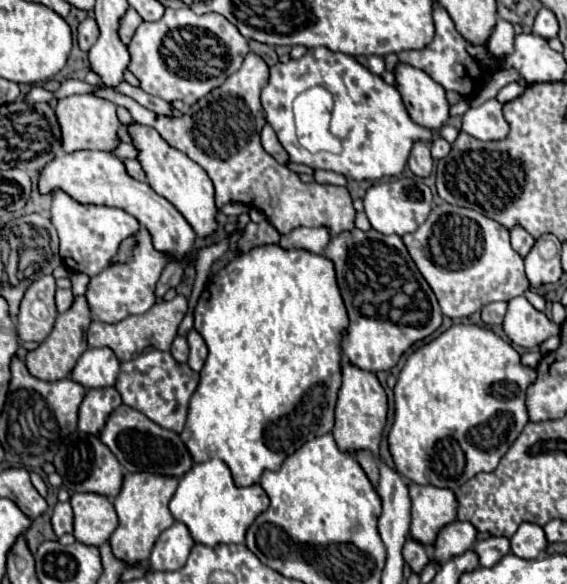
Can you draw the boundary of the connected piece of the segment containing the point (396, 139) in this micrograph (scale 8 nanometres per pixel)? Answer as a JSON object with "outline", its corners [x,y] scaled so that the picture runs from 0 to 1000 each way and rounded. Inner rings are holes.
{"outline":[[[552,82],[527,103],[510,103],[506,110],[489,106],[478,113],[478,134],[460,158],[460,178],[467,185],[471,209],[485,223],[513,277],[527,277],[545,288],[587,291],[623,308],[668,308],[675,301],[707,298],[718,284],[728,243],[757,243],[760,236],[760,223],[728,212],[697,147],[679,144],[672,130],[654,127],[623,96],[584,89],[580,82]],[[549,147],[573,147],[591,164],[584,212],[598,212],[598,236],[605,240],[601,264],[549,264],[524,243],[510,178],[527,161],[527,151]]]}

